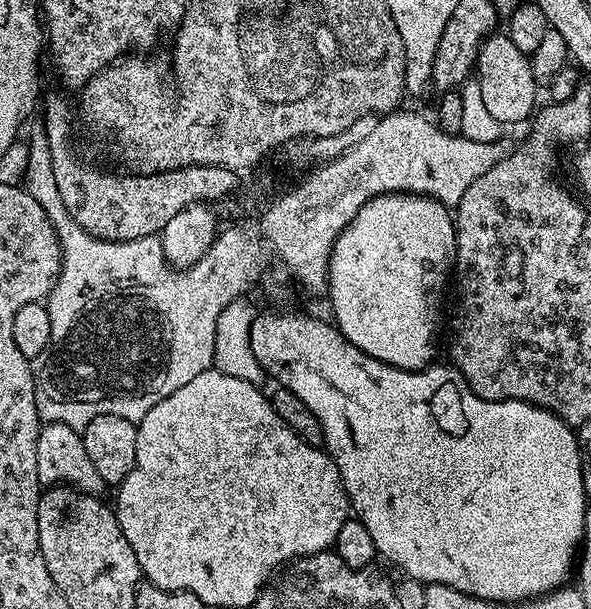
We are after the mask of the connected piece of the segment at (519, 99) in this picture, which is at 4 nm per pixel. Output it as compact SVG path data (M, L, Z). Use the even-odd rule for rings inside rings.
M491 34L485 39L483 39L482 43L478 46L478 59L476 61L476 76L478 72L478 84L476 84L477 91L482 94L482 108L484 110L488 110L488 114L492 118L496 118L496 122L499 126L506 126L506 124L518 124L521 120L529 121L531 117L535 115L536 112L536 103L534 104L534 99L537 98L538 92L540 92L540 86L535 82L534 75L532 74L532 66L530 65L530 57L525 56L523 52L520 50L516 50L516 46L512 46L512 42L510 41L509 35L502 34L502 36L498 36L499 34Z

